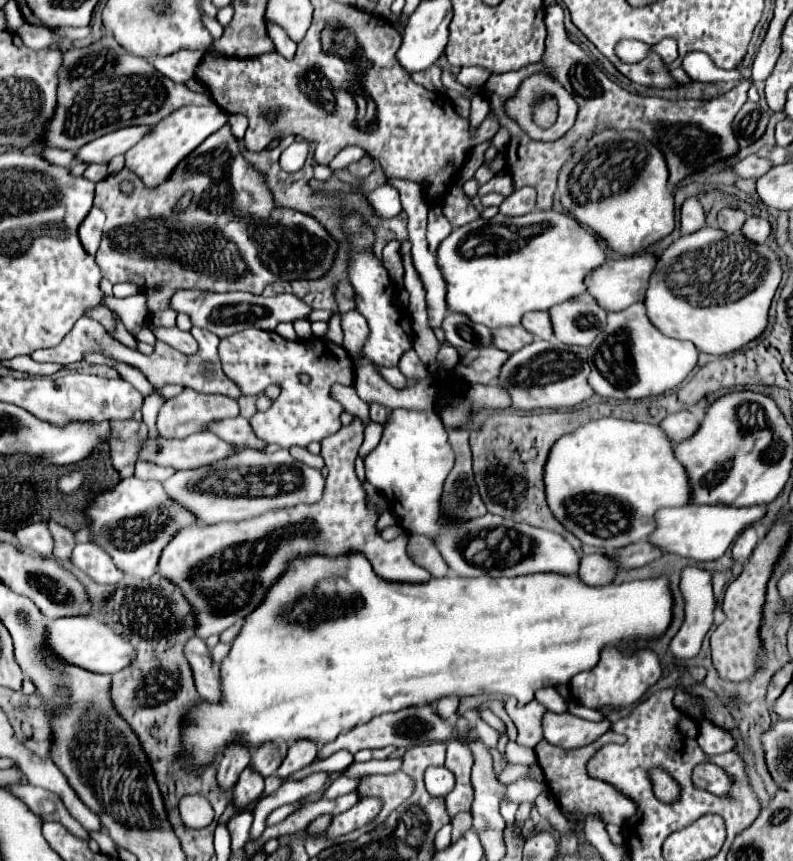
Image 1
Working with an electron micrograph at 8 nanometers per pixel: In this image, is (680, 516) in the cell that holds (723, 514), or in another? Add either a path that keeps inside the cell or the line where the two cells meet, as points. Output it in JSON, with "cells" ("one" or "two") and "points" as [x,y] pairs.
{"cells":"one","points":[[701,521]]}

